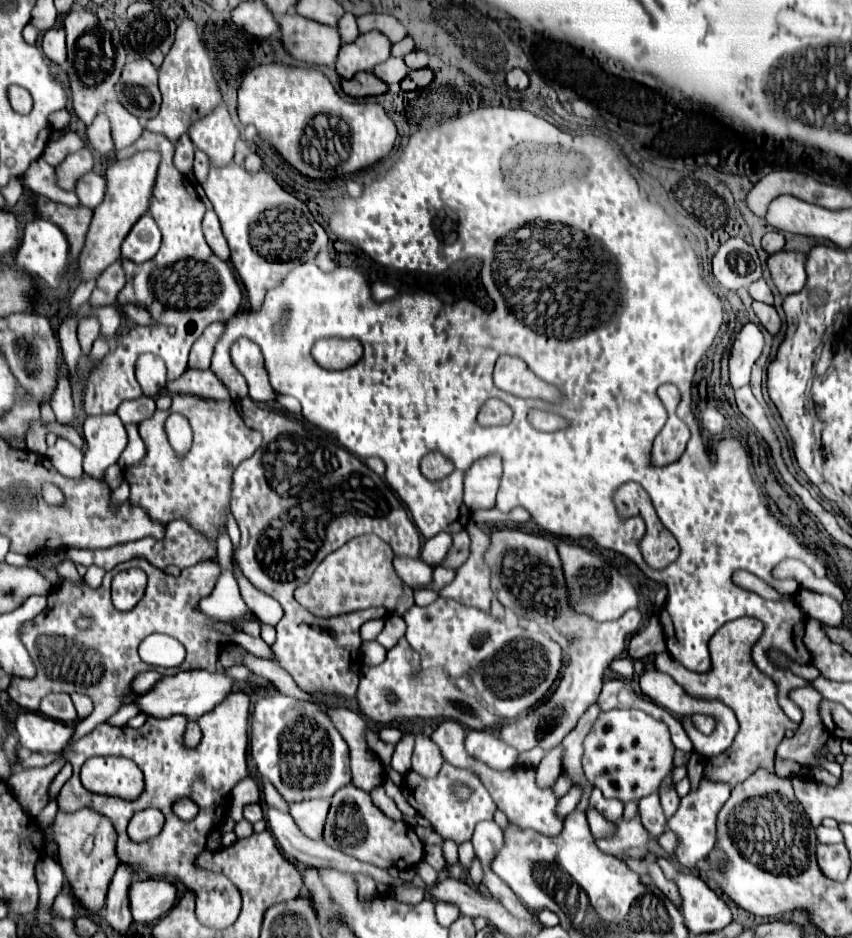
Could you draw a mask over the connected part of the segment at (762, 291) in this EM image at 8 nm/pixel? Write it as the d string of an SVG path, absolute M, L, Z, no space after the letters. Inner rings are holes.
M758 279L758 281L754 281L752 285L750 285L750 295L752 295L752 299L754 301L762 301L762 303L774 303L774 297L772 297L772 291L770 291L770 287L768 287L768 283L764 281L764 279Z

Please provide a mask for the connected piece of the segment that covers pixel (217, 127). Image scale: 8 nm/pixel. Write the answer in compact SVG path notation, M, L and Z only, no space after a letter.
M218 105L212 113L192 123L188 135L192 143L212 159L214 165L222 167L232 163L240 131L234 125L226 105Z

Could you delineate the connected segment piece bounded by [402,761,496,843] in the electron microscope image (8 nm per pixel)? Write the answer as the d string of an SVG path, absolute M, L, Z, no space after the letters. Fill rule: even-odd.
M444 761L440 773L432 779L426 779L426 777L420 777L416 775L414 771L408 771L404 777L402 777L402 793L404 797L408 799L408 803L424 817L432 823L432 827L444 837L444 839L454 839L456 843L464 843L464 841L470 841L472 837L472 831L474 831L474 825L478 821L486 821L486 819L492 819L494 815L494 801L488 793L488 789L484 787L484 783L480 781L480 777L474 773L474 771L468 771L468 769L458 769L458 767L452 767ZM452 783L468 783L474 793L468 801L458 801L454 799L452 795Z

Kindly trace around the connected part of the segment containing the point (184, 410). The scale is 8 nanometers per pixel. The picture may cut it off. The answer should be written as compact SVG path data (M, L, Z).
M180 393L180 395L172 397L172 407L168 411L182 413L188 421L192 421L192 431L194 431L192 449L184 459L180 459L180 461L176 459L176 455L170 449L170 443L166 439L166 433L164 433L166 411L156 409L150 419L144 419L140 423L140 433L146 443L146 457L138 465L132 465L130 469L124 471L124 479L130 483L130 503L144 507L152 519L162 521L162 523L170 523L172 519L186 517L190 521L190 525L194 525L208 539L216 539L218 529L222 529L226 523L226 513L230 511L232 473L244 459L252 457L252 453L260 447L262 435L244 425L242 417L238 415L238 411L234 407L234 401L212 401L212 399L202 399L196 395Z

